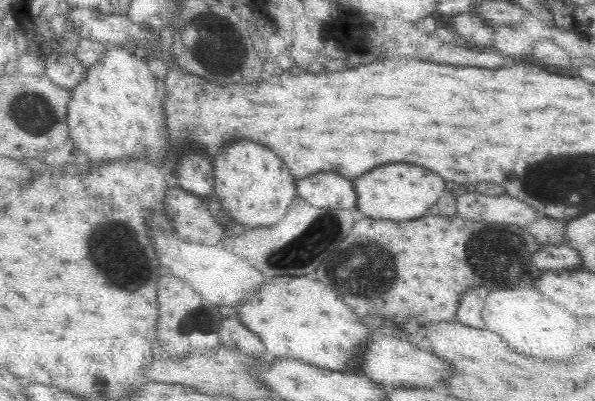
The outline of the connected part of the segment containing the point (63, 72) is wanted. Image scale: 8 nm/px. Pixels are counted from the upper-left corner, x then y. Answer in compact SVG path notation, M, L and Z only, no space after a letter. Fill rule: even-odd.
M50 54L44 57L43 75L54 80L62 88L71 89L84 74L85 66L78 62L76 56L68 54Z

